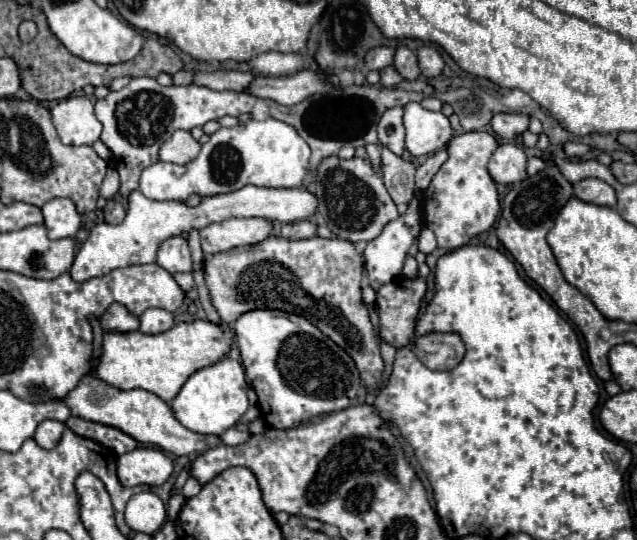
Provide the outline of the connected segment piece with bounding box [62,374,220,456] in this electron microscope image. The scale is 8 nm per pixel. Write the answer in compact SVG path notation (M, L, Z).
M86 374L78 386L68 392L62 402L70 408L72 416L92 420L98 424L106 424L112 428L122 430L124 434L132 436L140 444L152 444L164 452L176 454L176 456L194 456L198 452L204 452L212 446L218 446L218 436L204 436L198 432L192 432L184 428L172 414L170 406L164 400L158 400L158 396L146 392L146 390L118 390L114 386L108 386L106 382L98 380L92 374Z

